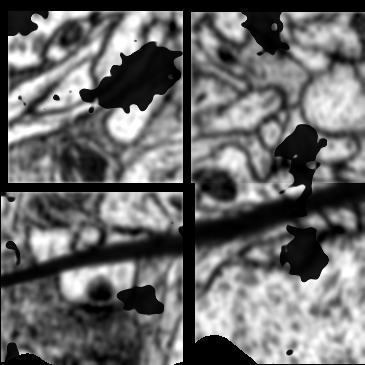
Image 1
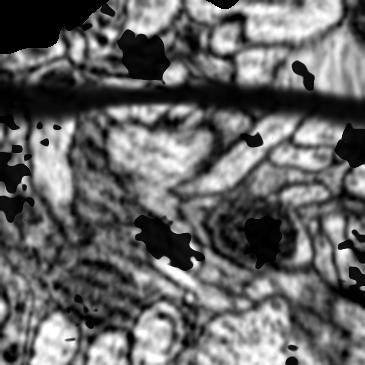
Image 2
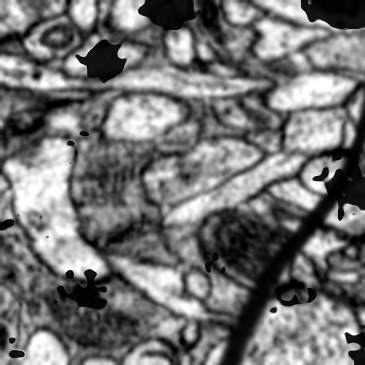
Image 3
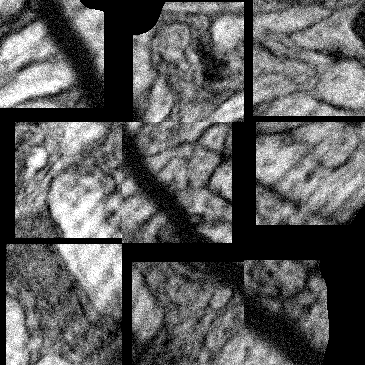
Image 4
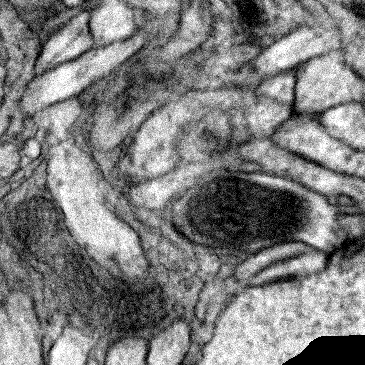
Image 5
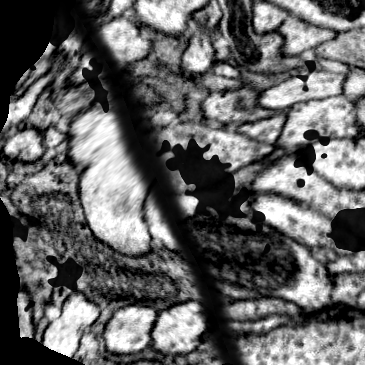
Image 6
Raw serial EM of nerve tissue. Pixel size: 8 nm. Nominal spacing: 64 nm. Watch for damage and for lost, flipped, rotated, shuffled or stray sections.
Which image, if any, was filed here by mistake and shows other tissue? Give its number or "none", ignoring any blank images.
none

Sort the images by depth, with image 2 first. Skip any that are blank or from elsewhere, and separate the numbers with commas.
2, 3, 6, 5, 4, 1

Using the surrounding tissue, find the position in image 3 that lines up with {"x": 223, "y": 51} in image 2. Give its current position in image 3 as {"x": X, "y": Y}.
{"x": 237, "y": 16}

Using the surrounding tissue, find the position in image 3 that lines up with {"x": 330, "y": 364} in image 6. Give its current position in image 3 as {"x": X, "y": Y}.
{"x": 300, "y": 338}

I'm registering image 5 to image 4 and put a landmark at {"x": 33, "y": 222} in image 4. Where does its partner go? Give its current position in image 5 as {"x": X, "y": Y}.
{"x": 37, "y": 203}

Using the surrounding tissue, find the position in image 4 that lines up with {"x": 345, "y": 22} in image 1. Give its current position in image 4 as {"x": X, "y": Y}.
{"x": 346, "y": 26}

